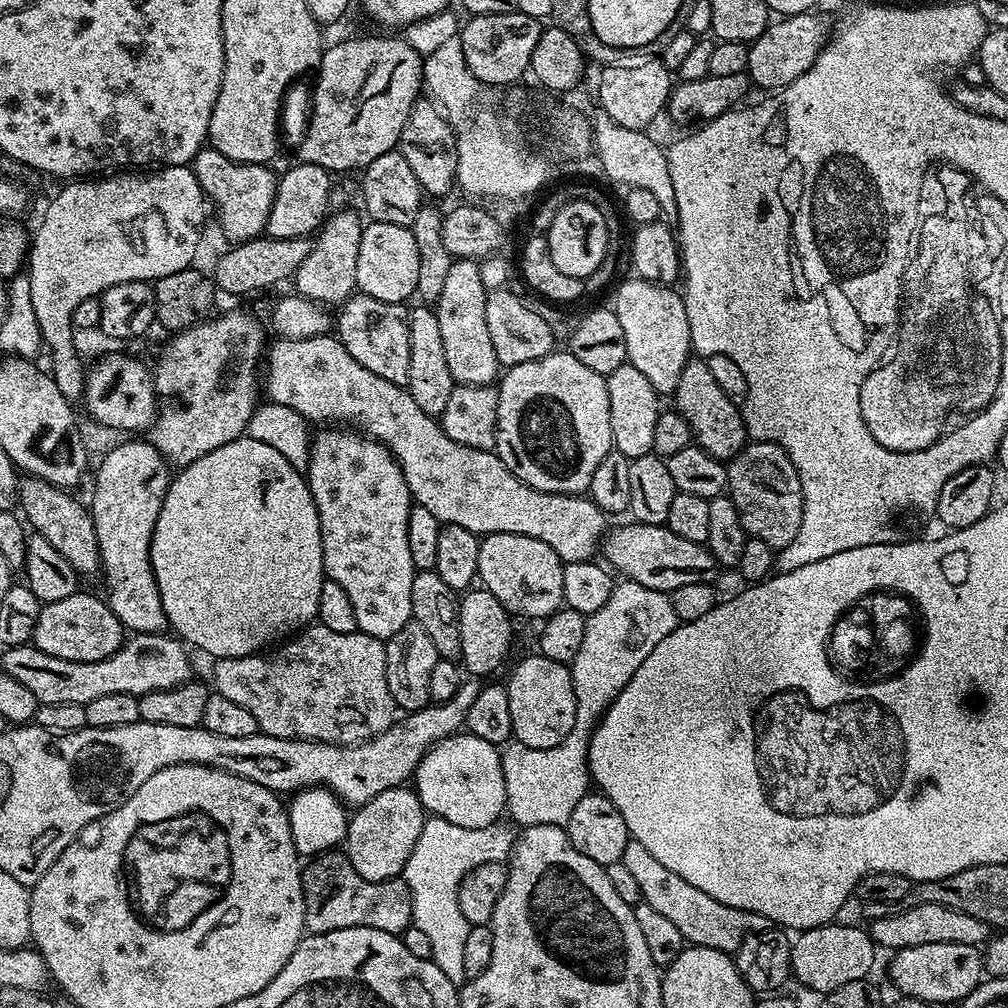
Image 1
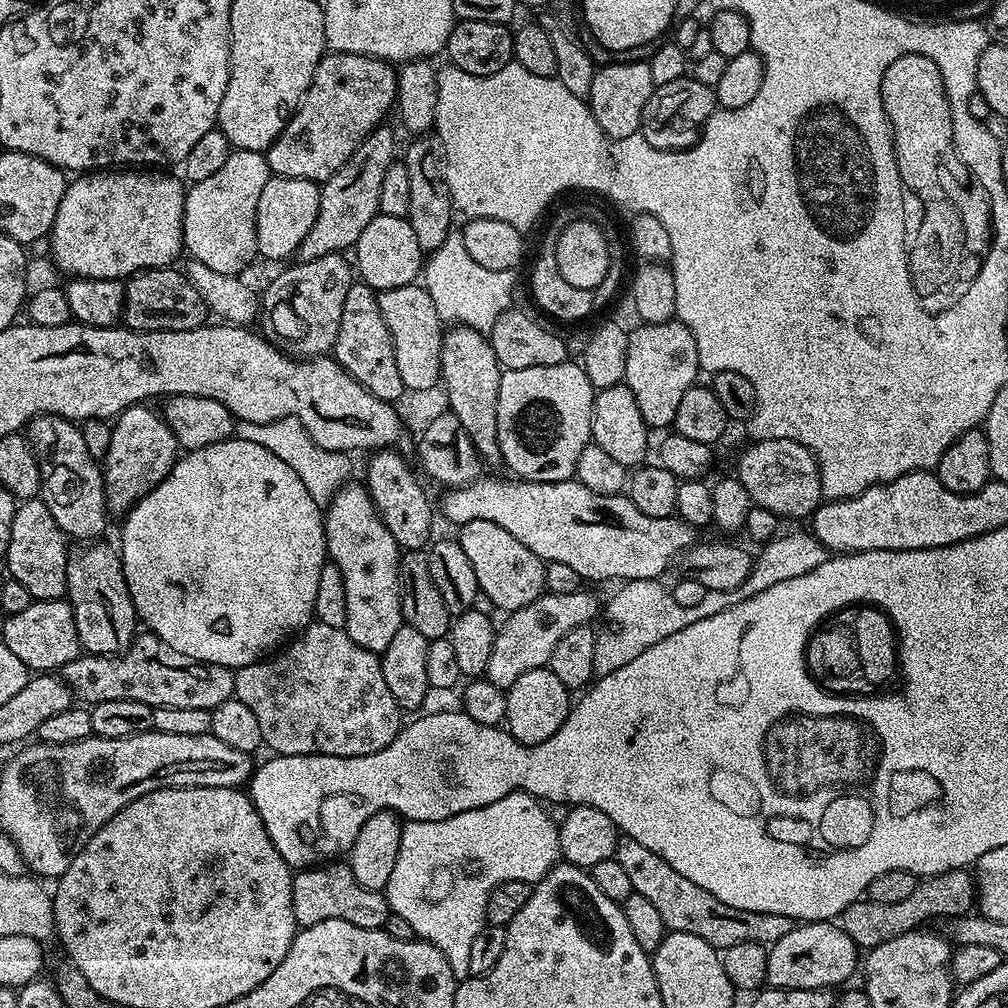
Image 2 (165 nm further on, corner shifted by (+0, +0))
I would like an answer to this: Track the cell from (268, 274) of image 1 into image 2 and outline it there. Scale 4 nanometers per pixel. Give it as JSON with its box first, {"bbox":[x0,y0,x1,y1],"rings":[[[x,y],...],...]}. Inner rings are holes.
{"bbox":[295,126,397,262],"rings":[[[381,126],[371,132],[367,138],[350,154],[350,158],[326,181],[320,190],[320,209],[318,218],[314,218],[314,226],[310,226],[310,234],[302,238],[302,246],[298,246],[295,259],[299,262],[310,262],[314,258],[322,258],[335,252],[344,254],[355,249],[358,238],[362,238],[362,230],[370,226],[370,222],[380,211],[378,197],[382,190],[382,182],[386,178],[386,170],[397,163],[396,136]]]}

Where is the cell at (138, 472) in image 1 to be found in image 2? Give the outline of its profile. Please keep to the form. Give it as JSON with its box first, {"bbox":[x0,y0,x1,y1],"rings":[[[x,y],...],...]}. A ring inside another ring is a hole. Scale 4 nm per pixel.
{"bbox":[102,403,182,510],"rings":[[[147,403],[132,405],[115,417],[110,446],[102,459],[104,500],[109,509],[127,510],[137,504],[147,492],[154,490],[170,474],[182,449],[174,438],[163,415]]]}

